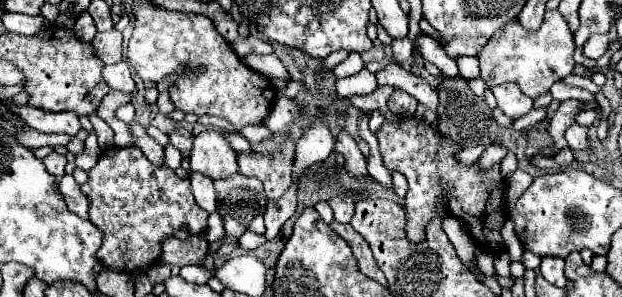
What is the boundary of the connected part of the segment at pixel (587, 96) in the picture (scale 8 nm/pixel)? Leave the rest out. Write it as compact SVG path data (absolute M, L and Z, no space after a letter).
M560 81L552 85L550 93L552 93L552 99L556 99L556 101L564 101L564 99L580 99L580 101L592 101L592 103L596 103L594 93L590 93L590 91L586 91L586 89L578 89L578 87L564 85L564 83L560 83Z

